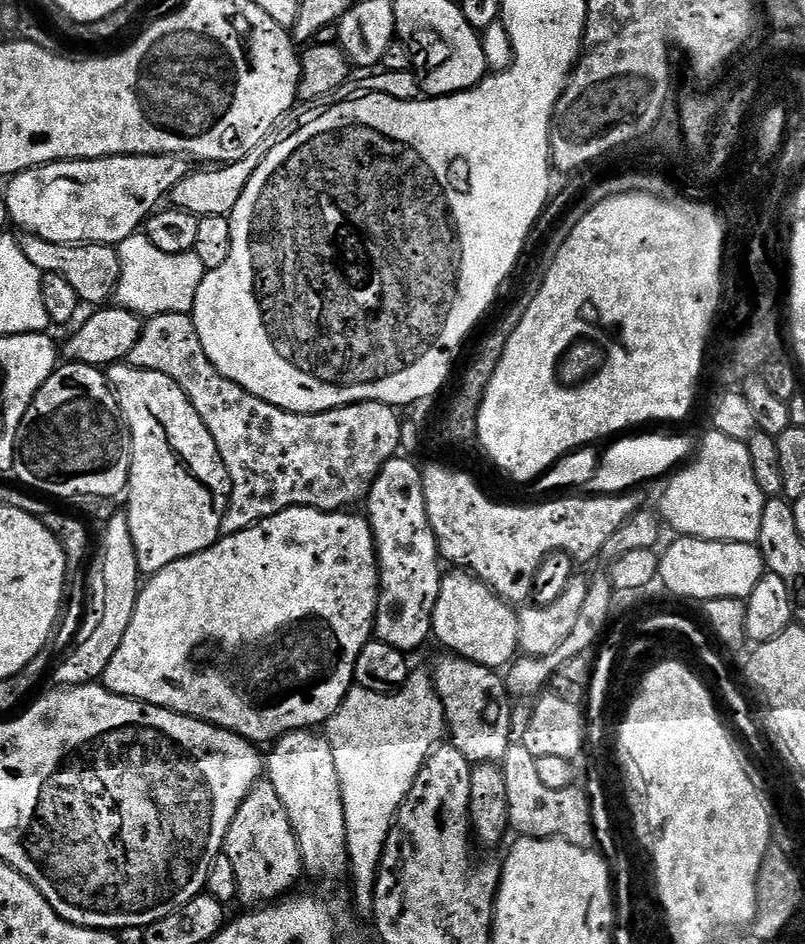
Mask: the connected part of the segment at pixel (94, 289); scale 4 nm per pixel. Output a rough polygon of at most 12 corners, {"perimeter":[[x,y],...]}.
{"perimeter":[[25,235],[40,273],[58,274],[85,305],[113,299],[120,254],[111,244],[55,244]]}

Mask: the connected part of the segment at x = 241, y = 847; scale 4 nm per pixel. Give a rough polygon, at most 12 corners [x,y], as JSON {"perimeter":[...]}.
{"perimeter":[[274,786],[238,806],[222,852],[244,906],[283,901],[306,872]]}

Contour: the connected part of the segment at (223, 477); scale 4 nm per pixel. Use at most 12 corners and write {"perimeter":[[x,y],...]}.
{"perimeter":[[107,369],[141,573],[221,539],[232,495],[174,378]]}

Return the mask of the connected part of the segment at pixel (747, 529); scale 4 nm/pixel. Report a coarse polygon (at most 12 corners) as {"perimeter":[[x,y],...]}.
{"perimeter":[[713,428],[667,486],[680,536],[757,543],[748,445]]}

